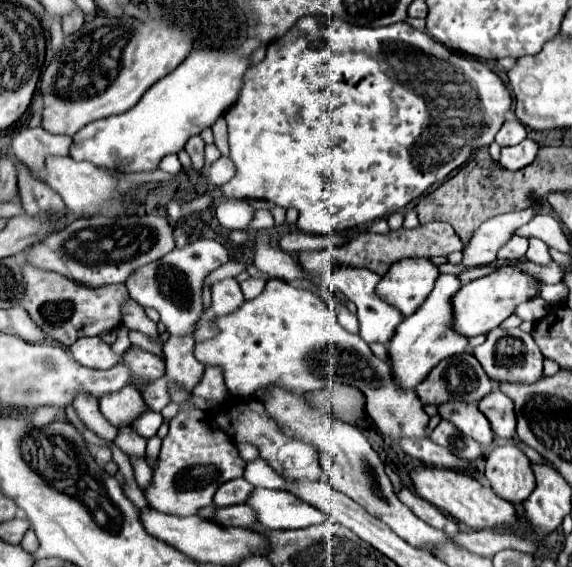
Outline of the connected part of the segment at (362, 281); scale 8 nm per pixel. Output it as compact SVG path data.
M332 268L326 276L326 282L330 288L338 290L344 294L346 300L354 302L356 308L358 308L358 320L360 320L360 336L370 344L370 342L382 342L382 344L388 344L390 342L390 336L394 334L396 326L402 322L402 314L384 304L376 294L374 294L374 288L376 284L380 282L380 276L368 268Z

